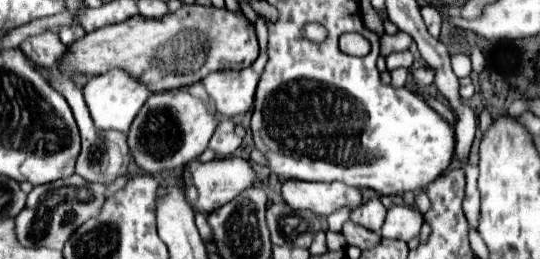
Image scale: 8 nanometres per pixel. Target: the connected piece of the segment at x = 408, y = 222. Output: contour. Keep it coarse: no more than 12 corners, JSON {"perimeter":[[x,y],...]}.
{"perimeter":[[394,205],[382,225],[384,239],[410,241],[424,219],[408,205]]}

